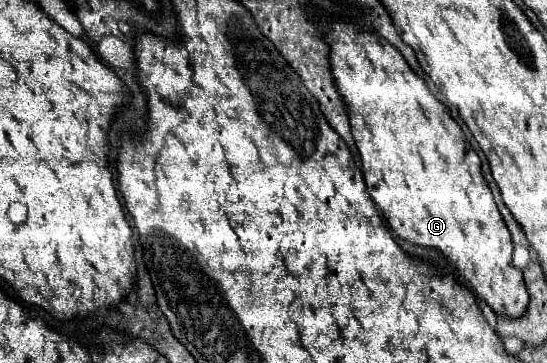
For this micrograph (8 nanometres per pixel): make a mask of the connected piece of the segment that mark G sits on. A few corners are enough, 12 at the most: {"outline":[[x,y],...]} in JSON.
{"outline":[[319,23],[367,191],[479,301],[529,293],[479,155],[401,53]]}

